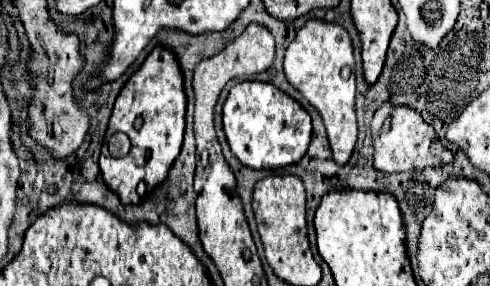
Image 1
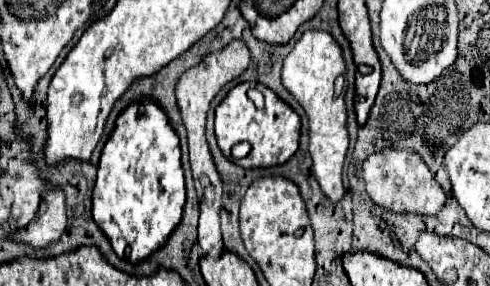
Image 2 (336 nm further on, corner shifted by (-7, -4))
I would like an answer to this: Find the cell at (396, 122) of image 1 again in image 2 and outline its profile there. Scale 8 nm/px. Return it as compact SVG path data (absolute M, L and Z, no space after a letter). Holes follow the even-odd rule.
M383 150L379 154L371 154L363 162L363 180L371 200L377 206L397 214L435 216L443 208L443 202L447 198L441 186L433 180L433 174L421 160L421 156L409 150Z

